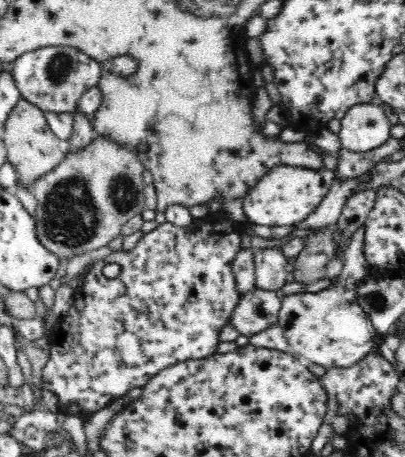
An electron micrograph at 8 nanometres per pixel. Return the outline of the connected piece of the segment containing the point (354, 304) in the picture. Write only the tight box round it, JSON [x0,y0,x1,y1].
[277,227,378,369]

